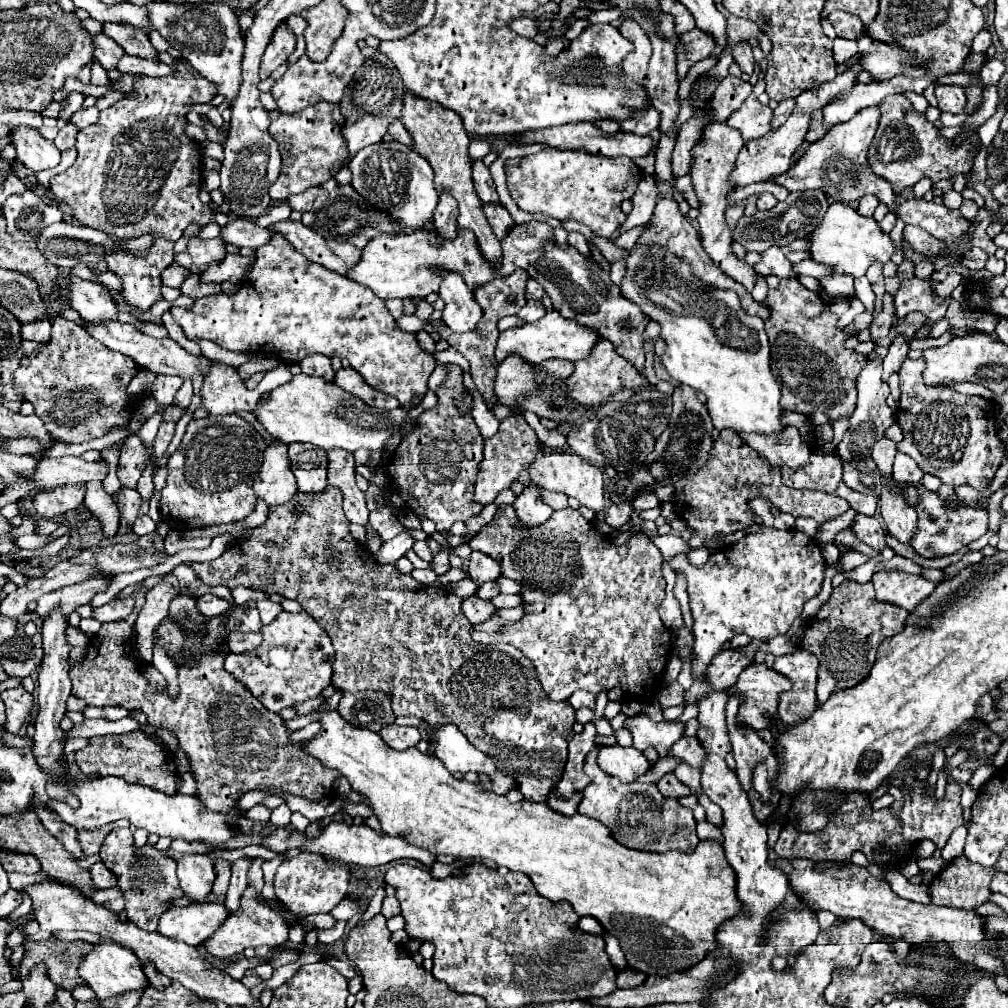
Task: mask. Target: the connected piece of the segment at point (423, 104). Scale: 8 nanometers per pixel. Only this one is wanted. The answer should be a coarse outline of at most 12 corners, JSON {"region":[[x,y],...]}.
{"region":[[403,98],[401,122],[427,158],[435,188],[459,204],[485,260],[501,268],[501,244],[473,188],[461,116]]}

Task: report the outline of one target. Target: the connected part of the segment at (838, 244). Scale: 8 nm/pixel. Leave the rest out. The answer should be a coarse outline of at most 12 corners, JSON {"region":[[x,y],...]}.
{"region":[[841,200],[807,236],[811,260],[859,278],[895,252]]}

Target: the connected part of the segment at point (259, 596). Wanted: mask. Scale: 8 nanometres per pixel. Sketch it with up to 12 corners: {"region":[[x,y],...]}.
{"region":[[244,586],[231,590],[234,603],[245,604],[248,600],[268,599],[262,590]]}

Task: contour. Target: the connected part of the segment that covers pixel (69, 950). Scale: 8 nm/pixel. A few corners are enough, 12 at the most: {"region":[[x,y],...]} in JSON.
{"region":[[27,942],[21,980],[37,962],[55,986],[73,990],[87,942]]}

